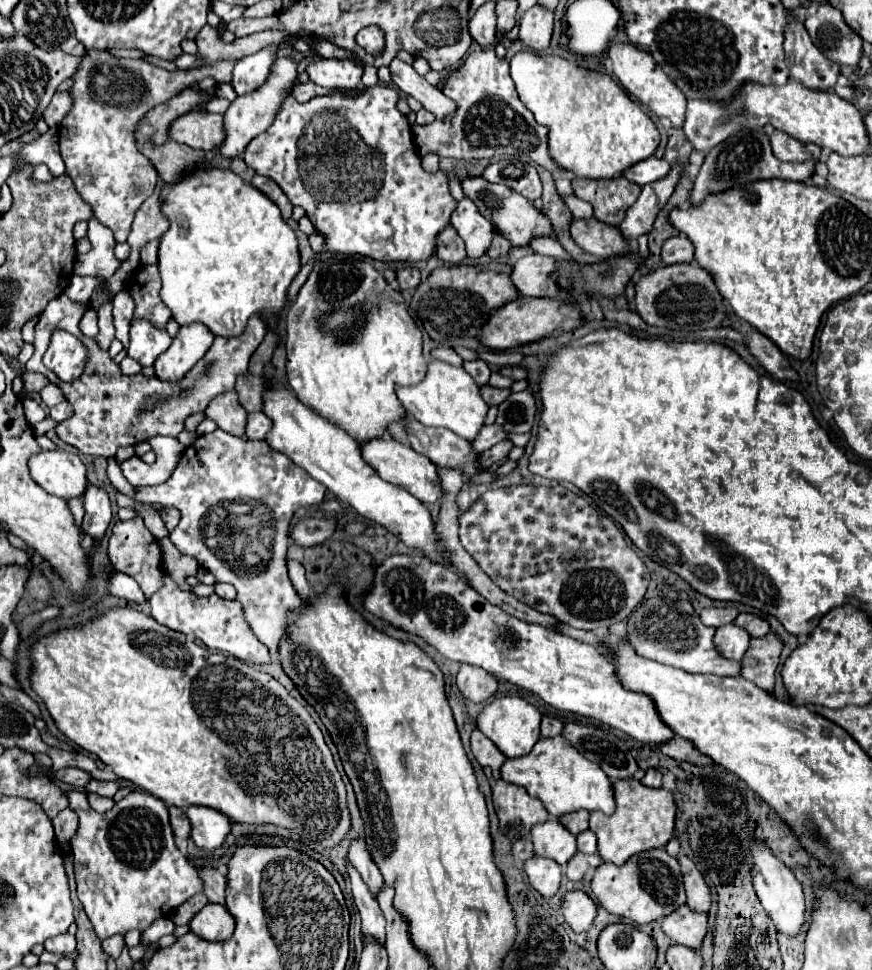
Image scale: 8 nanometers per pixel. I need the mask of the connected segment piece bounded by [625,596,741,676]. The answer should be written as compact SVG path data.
M647 598L643 600L627 622L625 642L629 642L641 658L649 658L661 664L681 668L685 672L697 674L717 674L717 676L739 676L739 662L729 662L721 658L713 646L715 628L709 628L695 614L689 600L673 598Z

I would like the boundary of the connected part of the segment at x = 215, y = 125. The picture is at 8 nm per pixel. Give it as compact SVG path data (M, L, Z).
M191 110L169 126L169 138L195 150L211 150L223 140L223 116L207 110Z

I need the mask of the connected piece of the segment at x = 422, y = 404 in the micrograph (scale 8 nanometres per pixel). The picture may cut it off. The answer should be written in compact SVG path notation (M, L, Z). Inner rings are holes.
M439 360L429 362L427 376L417 386L397 386L397 396L405 406L405 410L421 424L435 428L449 428L469 442L477 438L477 434L485 426L485 418L489 412L489 406L481 398L475 380L463 368L453 368Z

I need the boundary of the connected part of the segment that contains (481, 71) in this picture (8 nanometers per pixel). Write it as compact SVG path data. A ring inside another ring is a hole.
M481 50L467 56L461 68L447 74L443 94L457 102L457 114L445 122L413 126L413 142L421 156L435 152L449 158L493 158L493 156L525 156L551 172L563 172L549 158L547 130L537 124L533 114L521 104L509 74L509 62L499 60L495 50Z

